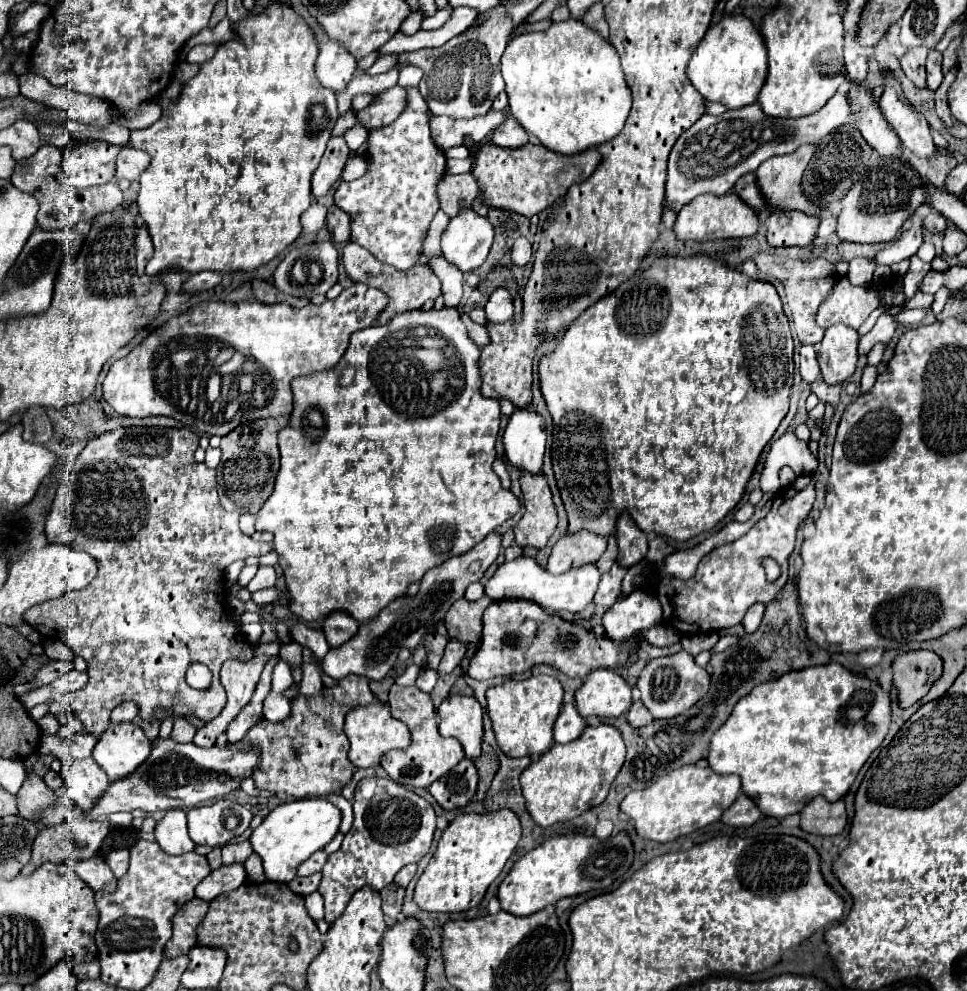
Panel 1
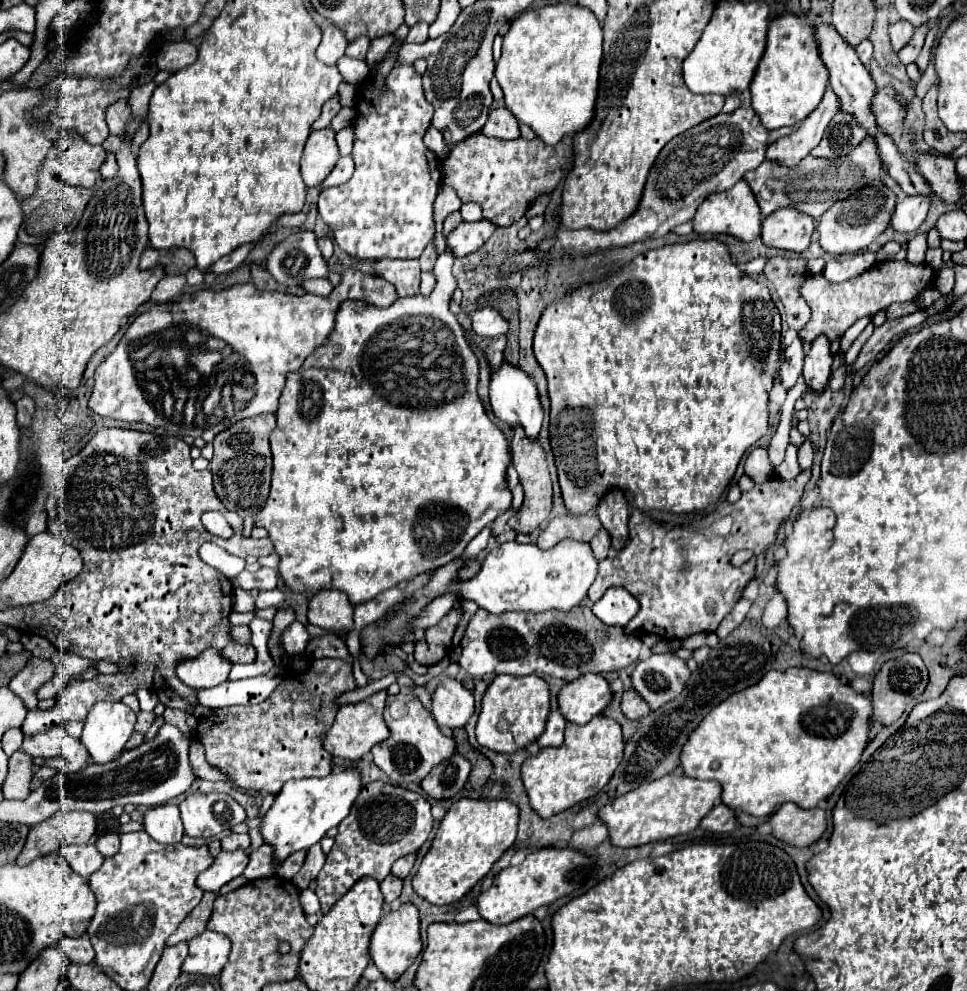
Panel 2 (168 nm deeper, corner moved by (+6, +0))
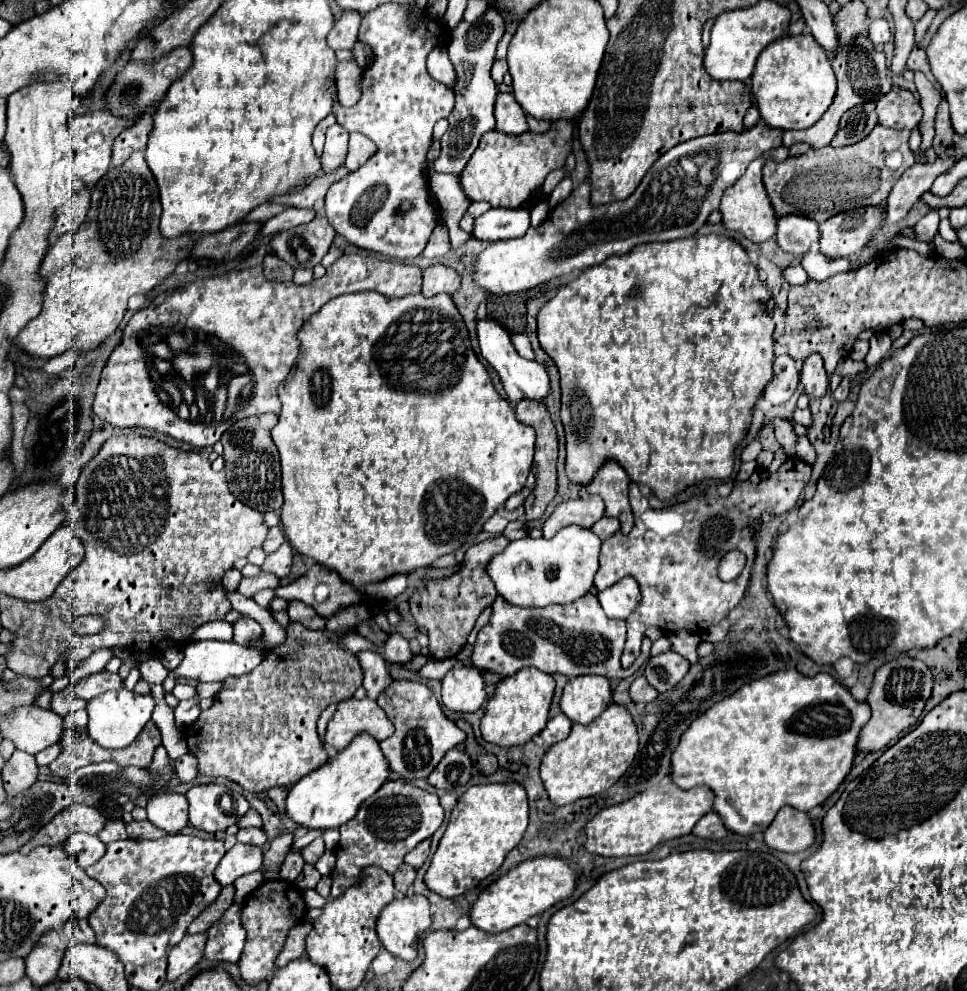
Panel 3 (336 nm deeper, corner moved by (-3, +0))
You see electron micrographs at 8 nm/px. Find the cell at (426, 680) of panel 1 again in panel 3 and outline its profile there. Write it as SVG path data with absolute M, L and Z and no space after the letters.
M368 697L346 699L338 705L338 711L328 723L326 747L332 753L340 753L356 735L362 733L372 735L380 743L394 733L394 727L376 701Z

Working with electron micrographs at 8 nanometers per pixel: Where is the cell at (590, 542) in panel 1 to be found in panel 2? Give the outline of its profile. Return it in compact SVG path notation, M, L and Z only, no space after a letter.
M589 511L585 515L559 515L551 519L551 523L539 533L537 545L539 549L549 549L555 543L559 543L559 539L579 539L587 543L591 535L595 535L595 531L599 529L601 523L595 511Z

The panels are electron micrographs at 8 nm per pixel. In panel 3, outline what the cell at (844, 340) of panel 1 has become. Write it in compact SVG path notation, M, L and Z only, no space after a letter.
M810 355L804 361L804 371L800 375L800 383L804 385L808 397L824 397L828 393L830 377L824 371L824 361L820 359L820 355Z

